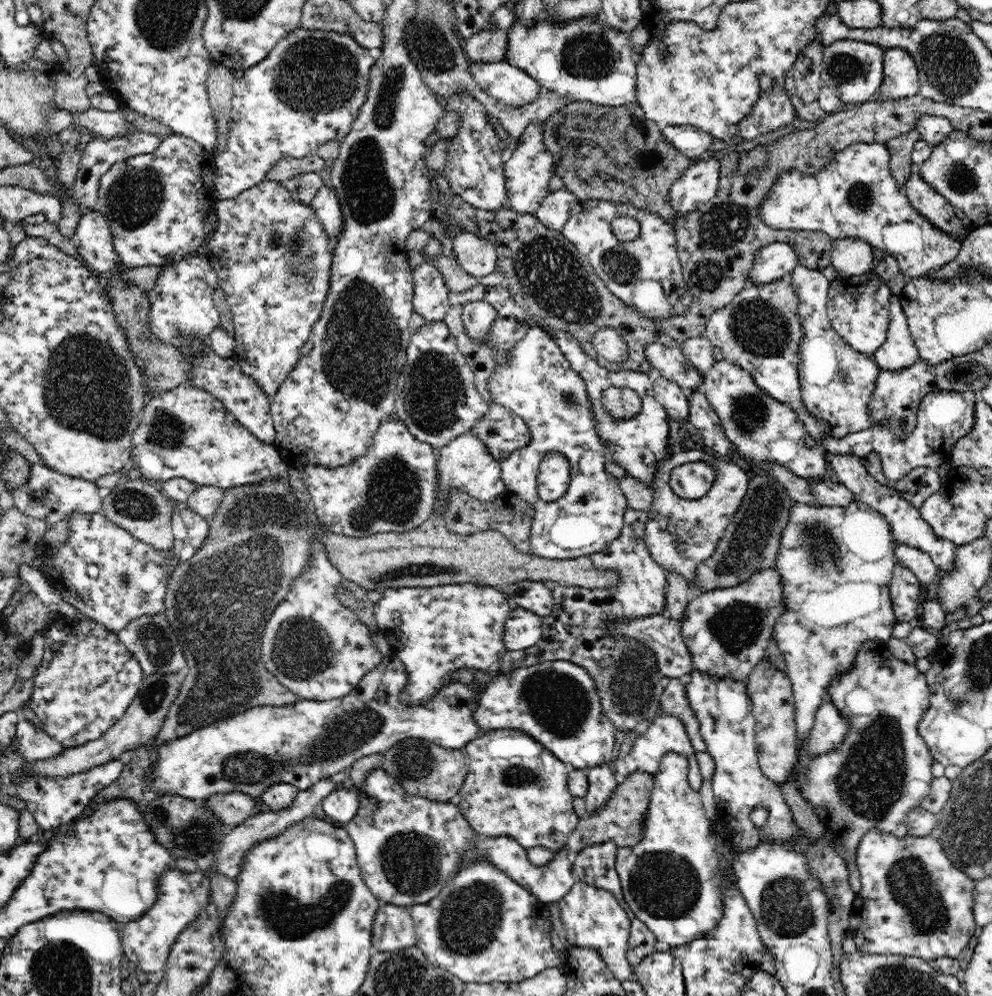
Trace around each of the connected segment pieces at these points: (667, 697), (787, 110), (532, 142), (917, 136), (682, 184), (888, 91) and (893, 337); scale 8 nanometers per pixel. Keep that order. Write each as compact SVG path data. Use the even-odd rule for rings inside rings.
M670 678L662 691L659 706L664 714L671 714L683 722L684 729L690 737L690 743L696 751L706 752L706 742L702 740L695 711L686 698L685 686L685 678Z
M774 84L767 91L760 91L759 99L739 124L737 140L754 140L760 134L774 132L796 120L795 106L780 86Z
M545 120L526 126L516 142L516 150L504 164L506 206L522 214L535 214L549 192L549 180L555 174L553 156L545 149L543 128Z
M915 128L890 139L885 144L890 151L890 172L898 181L898 186L902 192L903 186L909 177L910 169L914 164L911 157L913 150L920 144L921 134Z
M696 160L669 188L669 201L678 217L687 216L716 196L719 160Z
M900 48L886 49L883 59L884 80L874 100L901 99L920 92L918 67L910 53Z
M893 294L889 300L889 328L883 345L873 354L880 370L902 370L920 359L902 309L904 300Z

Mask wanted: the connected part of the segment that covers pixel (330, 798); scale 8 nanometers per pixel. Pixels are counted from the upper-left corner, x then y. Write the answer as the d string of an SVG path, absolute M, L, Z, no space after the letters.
M336 789L328 794L321 803L321 813L330 816L334 821L347 823L356 816L360 807L360 797L350 789Z

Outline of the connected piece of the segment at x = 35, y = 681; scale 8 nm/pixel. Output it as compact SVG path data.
M62 616L45 626L45 648L41 665L32 678L30 709L41 720L42 729L66 749L84 745L101 738L126 712L139 693L143 670L117 634L108 632L99 622L80 622Z

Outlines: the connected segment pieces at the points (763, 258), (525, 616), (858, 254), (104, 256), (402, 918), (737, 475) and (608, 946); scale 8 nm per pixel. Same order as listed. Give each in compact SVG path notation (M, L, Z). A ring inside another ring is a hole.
M772 243L757 252L748 285L776 282L780 277L789 276L796 266L799 266L799 259L790 244Z
M518 607L511 611L504 625L503 643L508 651L534 646L542 634L542 617Z
M838 238L831 245L831 266L840 276L860 276L874 270L874 247L858 238Z
M85 211L71 239L96 276L117 268L119 255L113 246L107 218L100 211Z
M382 903L372 924L374 951L396 952L417 944L415 924L409 908Z
M696 449L670 455L658 465L653 478L654 502L652 502L650 510L646 510L648 522L646 522L643 541L658 565L667 571L674 571L686 579L692 594L691 597L693 597L696 567L715 553L718 541L722 538L729 523L732 522L734 513L737 512L740 503L746 496L749 479L746 471L728 459L720 458L718 455L712 457L712 455ZM694 461L712 463L716 469L716 480L702 498L692 500L680 498L669 483L672 469Z
M576 881L564 898L557 903L568 945L590 947L596 950L618 980L637 980L633 966L627 959L631 922L625 908L611 892Z

